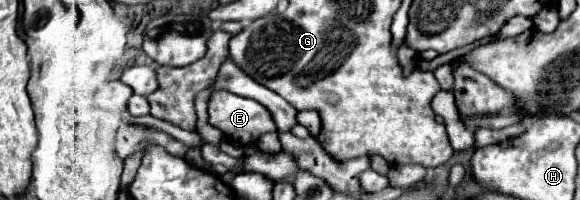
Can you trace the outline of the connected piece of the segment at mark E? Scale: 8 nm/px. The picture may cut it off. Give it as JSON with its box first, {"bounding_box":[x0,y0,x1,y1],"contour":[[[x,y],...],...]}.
{"bounding_box":[209,90,277,146],"contour":[[[215,90],[209,98],[209,124],[219,128],[233,144],[249,146],[277,126],[265,106],[251,98],[241,98],[225,90]]]}

